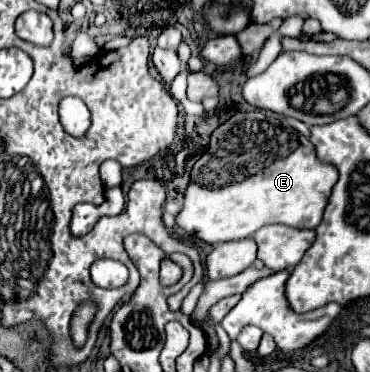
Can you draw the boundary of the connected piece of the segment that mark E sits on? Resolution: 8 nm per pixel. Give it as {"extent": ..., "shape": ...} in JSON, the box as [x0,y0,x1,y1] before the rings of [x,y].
{"extent":[176,110,336,246],"shape":[[[270,110],[236,112],[212,132],[206,154],[200,156],[190,170],[190,184],[184,192],[184,204],[176,216],[176,226],[212,246],[252,238],[254,232],[266,224],[284,224],[290,228],[310,230],[318,226],[318,220],[322,220],[326,200],[336,180],[336,168],[322,164],[316,158],[310,140],[288,126],[284,116]]]}

